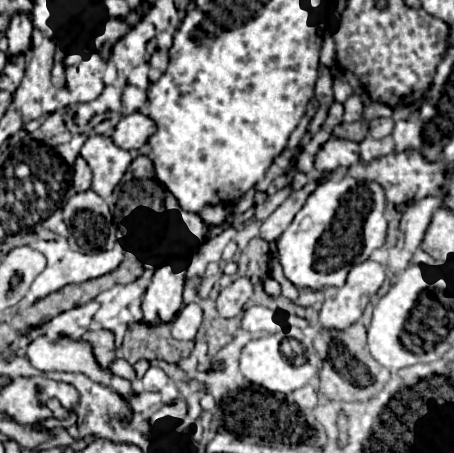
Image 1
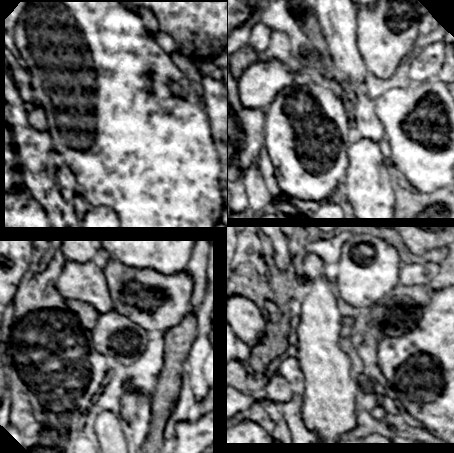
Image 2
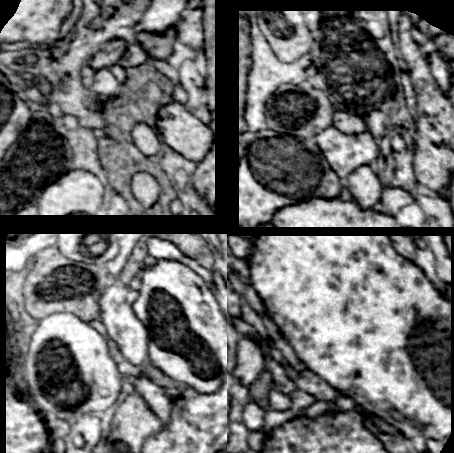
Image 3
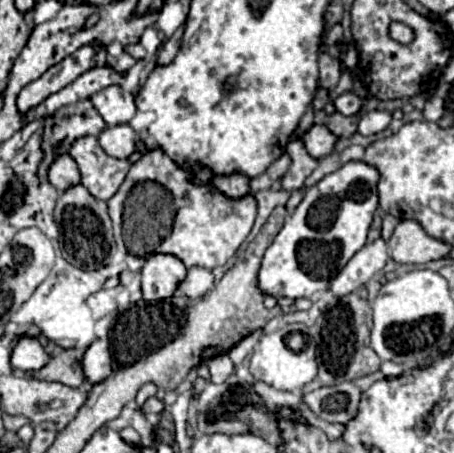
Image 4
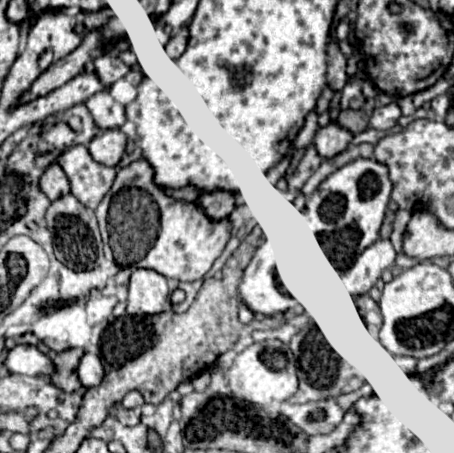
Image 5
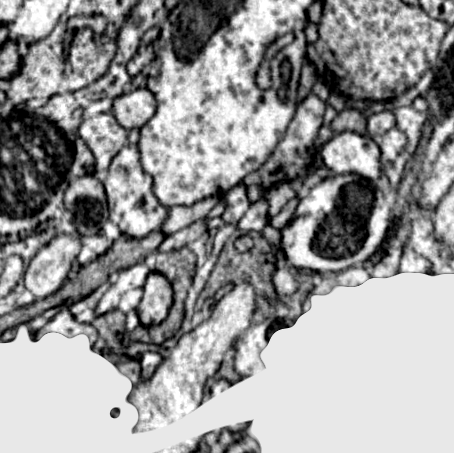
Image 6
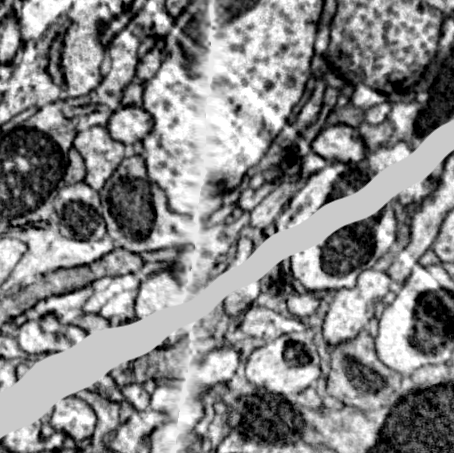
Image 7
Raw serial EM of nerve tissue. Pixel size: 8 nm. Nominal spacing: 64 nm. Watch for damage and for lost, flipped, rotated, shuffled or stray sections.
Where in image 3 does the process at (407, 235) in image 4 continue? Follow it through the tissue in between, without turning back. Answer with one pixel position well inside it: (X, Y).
(132, 423)

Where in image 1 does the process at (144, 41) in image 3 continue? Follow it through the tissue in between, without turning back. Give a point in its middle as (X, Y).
(104, 342)

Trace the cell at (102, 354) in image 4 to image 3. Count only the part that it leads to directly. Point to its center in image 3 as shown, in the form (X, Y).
(134, 56)

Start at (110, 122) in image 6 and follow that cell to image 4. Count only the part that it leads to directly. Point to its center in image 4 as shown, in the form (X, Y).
(103, 175)

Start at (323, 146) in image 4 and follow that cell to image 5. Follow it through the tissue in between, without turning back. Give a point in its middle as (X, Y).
(330, 141)

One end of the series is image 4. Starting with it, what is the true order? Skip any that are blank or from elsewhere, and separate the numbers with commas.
4, 5, 3, 1, 7, 2, 6

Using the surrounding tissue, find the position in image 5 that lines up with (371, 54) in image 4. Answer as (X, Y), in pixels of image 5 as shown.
(378, 49)

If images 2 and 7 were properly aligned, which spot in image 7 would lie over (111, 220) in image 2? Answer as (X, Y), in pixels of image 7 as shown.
(147, 128)

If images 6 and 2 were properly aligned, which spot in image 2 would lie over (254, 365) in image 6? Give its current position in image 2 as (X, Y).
(369, 293)

